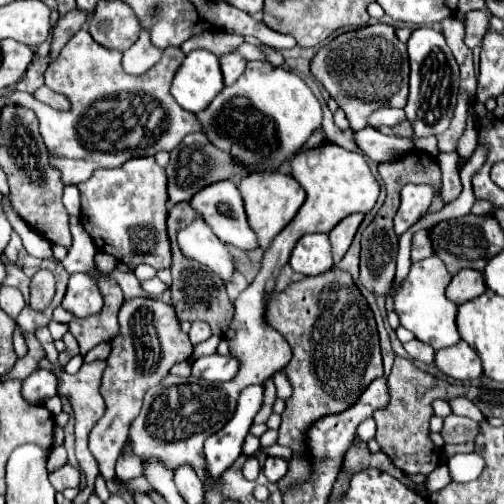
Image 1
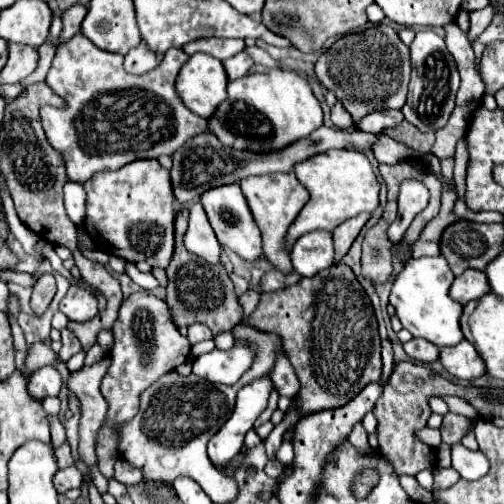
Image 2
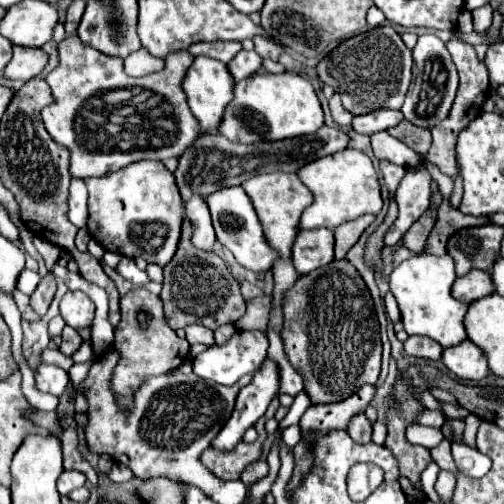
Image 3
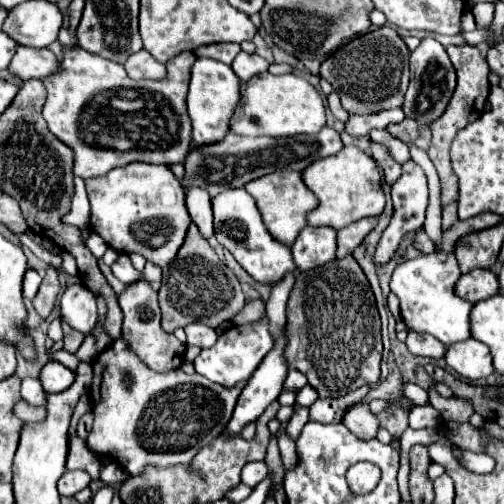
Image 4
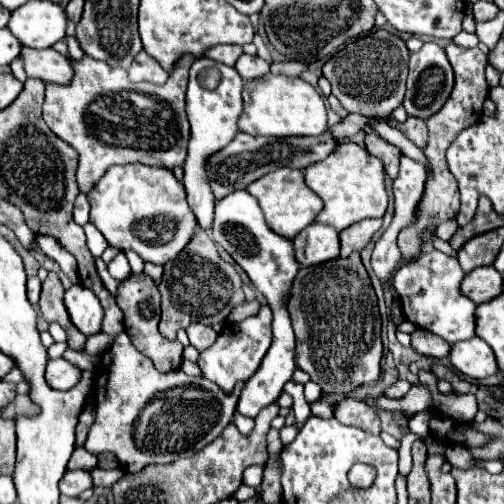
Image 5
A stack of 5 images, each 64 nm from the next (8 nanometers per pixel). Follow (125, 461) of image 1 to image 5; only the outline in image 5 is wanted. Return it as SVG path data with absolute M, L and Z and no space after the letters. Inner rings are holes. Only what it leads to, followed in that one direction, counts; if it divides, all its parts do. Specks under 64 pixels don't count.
M92 468L90 470L92 478L94 478L94 484L96 486L104 486L104 488L110 488L116 480L120 480L120 474L124 474L122 468L114 468L114 470L104 470L104 468Z

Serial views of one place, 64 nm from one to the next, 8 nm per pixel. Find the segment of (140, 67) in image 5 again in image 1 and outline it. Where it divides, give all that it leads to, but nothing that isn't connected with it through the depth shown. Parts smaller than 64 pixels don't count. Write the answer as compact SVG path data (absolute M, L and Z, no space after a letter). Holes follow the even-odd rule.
M142 30L138 42L124 52L122 66L128 74L140 76L148 72L152 66L156 66L160 58L162 58L162 50L156 50L156 46L148 40L148 32Z

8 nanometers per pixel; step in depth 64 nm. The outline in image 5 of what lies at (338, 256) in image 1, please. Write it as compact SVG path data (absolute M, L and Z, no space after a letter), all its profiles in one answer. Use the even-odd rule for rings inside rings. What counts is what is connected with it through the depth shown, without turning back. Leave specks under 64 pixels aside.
M364 220L342 230L340 232L340 246L342 246L340 256L350 256L352 252L360 252L372 240L374 232L380 230L380 226L382 226L382 220Z

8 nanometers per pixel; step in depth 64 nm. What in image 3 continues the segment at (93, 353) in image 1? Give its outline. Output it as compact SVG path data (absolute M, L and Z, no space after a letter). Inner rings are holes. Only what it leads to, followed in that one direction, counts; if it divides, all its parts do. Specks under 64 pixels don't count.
M85 362L80 364L74 364L72 368L69 370L69 375L72 381L72 396L76 396L78 394L78 384L80 382L84 382L84 376L88 374L88 370L90 370L90 367L92 365L92 362Z

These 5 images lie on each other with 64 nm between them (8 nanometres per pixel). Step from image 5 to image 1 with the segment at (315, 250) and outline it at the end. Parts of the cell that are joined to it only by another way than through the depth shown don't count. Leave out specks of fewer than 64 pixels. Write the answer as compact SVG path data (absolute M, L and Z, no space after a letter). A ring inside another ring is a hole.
M328 234L302 236L292 250L290 266L304 276L316 276L322 274L324 270L330 270L334 264Z

